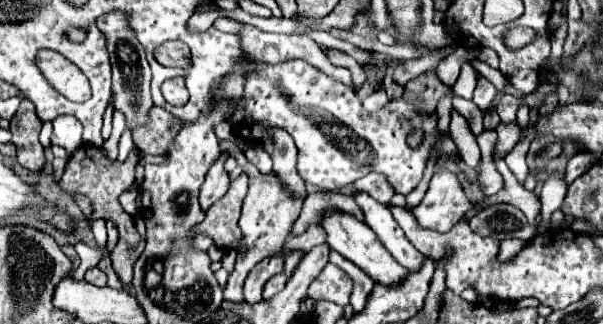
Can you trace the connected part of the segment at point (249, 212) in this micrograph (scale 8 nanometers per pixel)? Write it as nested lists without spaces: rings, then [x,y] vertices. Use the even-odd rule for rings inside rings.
[[[219,139],[219,145],[221,145],[221,151],[227,151],[231,157],[237,159],[237,165],[243,169],[243,173],[249,175],[249,191],[243,199],[243,209],[241,209],[241,219],[239,219],[239,227],[243,231],[243,245],[245,245],[245,253],[239,253],[237,255],[237,261],[235,261],[235,269],[233,273],[229,275],[229,281],[227,281],[227,287],[223,291],[223,297],[229,299],[229,301],[235,301],[235,303],[241,303],[243,301],[243,281],[247,277],[247,273],[259,263],[263,261],[265,257],[271,257],[275,253],[279,253],[283,249],[283,243],[291,231],[291,225],[295,223],[295,219],[299,217],[301,213],[301,205],[303,201],[301,199],[293,199],[285,189],[283,185],[279,183],[277,175],[275,173],[269,173],[269,175],[263,175],[259,173],[243,155],[243,149],[235,143],[235,141],[225,141],[225,139]]]

